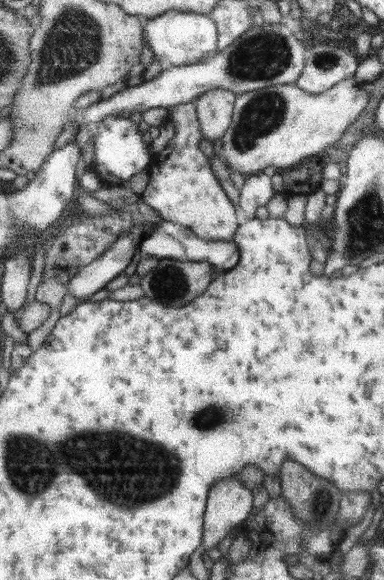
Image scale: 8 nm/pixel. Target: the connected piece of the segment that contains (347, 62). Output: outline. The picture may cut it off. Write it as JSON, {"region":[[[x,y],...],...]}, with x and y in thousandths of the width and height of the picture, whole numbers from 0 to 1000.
{"region":[[[891,74],[818,78],[802,83],[789,119],[763,145],[792,159],[833,162],[919,131],[935,103],[932,95],[896,83]]]}

